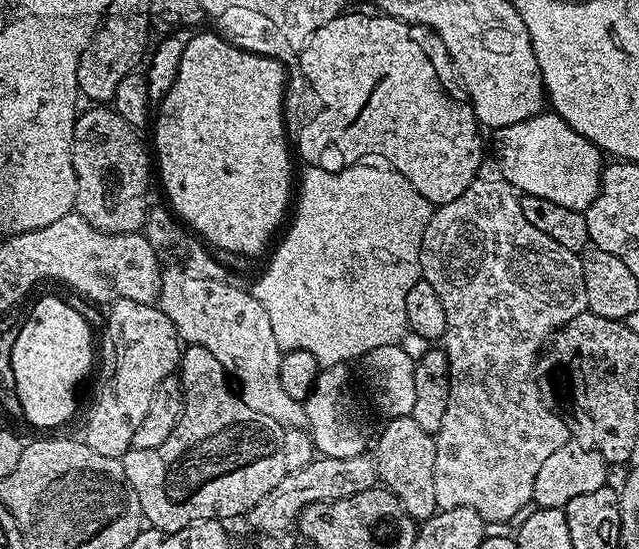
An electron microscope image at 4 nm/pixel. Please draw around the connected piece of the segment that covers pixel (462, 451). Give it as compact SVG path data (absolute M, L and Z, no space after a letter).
M479 176L474 179L468 189L460 192L460 196L456 196L456 200L437 207L430 215L428 228L424 228L424 236L420 244L421 277L428 284L432 284L432 288L436 288L436 296L440 296L440 304L444 304L444 316L448 316L444 349L448 356L450 387L448 388L448 408L444 411L444 424L440 424L437 434L434 435L436 504L439 511L454 508L475 509L490 524L506 522L509 518L516 517L518 513L521 515L527 509L526 505L531 505L536 475L540 472L544 460L548 460L548 456L552 456L556 448L564 448L564 444L571 441L572 435L566 426L565 418L560 414L555 414L548 403L542 399L542 394L538 391L536 371L538 359L550 339L568 324L568 320L587 313L581 257L572 253L568 248L556 244L556 240L552 240L549 236L544 236L544 232L539 232L533 224L528 224L524 212L520 212L519 195L514 187L505 180L497 181L493 182L490 178Z

